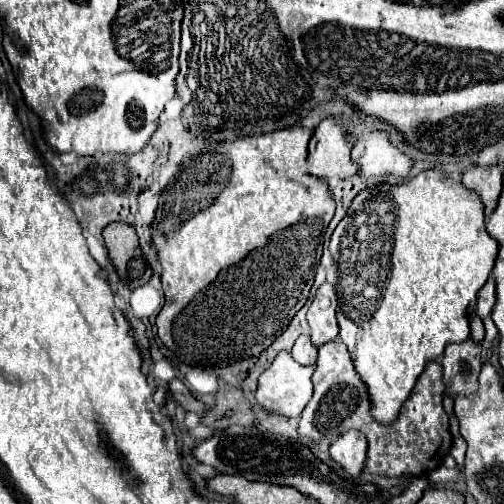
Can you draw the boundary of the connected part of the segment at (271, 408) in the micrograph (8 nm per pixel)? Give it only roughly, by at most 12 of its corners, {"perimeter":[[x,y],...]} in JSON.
{"perimeter":[[281,351],[255,397],[269,413],[301,415],[315,365]]}

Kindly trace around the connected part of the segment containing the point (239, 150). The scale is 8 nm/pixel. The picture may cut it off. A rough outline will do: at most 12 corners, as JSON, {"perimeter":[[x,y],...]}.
{"perimeter":[[313,129],[237,137],[163,191],[159,339],[259,355],[335,213]]}

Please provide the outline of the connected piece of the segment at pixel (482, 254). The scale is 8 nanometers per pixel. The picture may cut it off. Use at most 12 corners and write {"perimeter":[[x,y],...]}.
{"perimeter":[[439,169],[331,235],[339,337],[397,417],[469,339],[497,241]]}

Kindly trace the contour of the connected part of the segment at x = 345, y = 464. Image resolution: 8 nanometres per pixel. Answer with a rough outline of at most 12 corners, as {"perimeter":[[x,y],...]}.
{"perimeter":[[349,429],[331,445],[331,457],[353,477],[367,459],[367,439]]}

